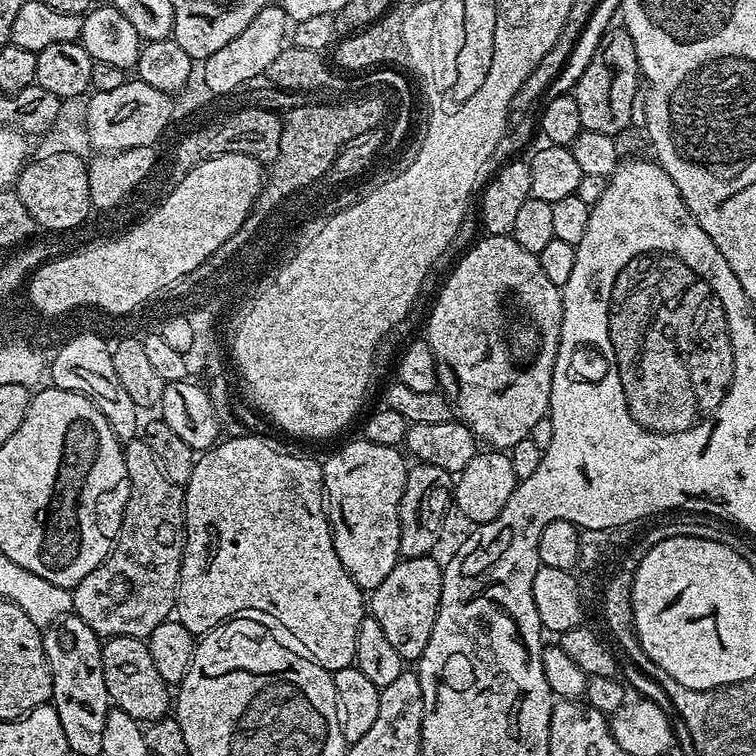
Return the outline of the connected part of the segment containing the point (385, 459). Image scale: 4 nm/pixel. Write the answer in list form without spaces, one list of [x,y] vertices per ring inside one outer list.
[[[357,438],[357,440],[350,441],[349,444],[342,445],[328,461],[325,459],[322,464],[322,492],[326,497],[328,525],[332,527],[334,550],[338,554],[338,562],[342,562],[342,566],[346,566],[346,574],[350,574],[350,578],[354,578],[356,585],[368,594],[372,593],[378,586],[382,586],[383,580],[386,579],[386,574],[390,574],[390,570],[394,570],[397,560],[401,559],[400,547],[398,546],[398,538],[400,537],[400,503],[402,502],[402,490],[406,486],[409,470],[409,465],[407,463],[404,464],[403,455],[405,456],[405,453],[399,447],[378,446],[369,440]]]

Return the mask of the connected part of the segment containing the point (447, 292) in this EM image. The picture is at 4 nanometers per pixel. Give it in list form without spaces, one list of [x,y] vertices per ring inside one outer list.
[[[485,235],[483,239],[478,241],[457,262],[456,269],[449,274],[448,281],[441,286],[440,293],[436,296],[436,305],[433,306],[432,313],[428,316],[426,339],[436,359],[439,391],[443,392],[454,405],[454,412],[460,423],[465,424],[470,429],[481,445],[487,446],[492,450],[510,450],[518,442],[529,439],[531,430],[537,425],[538,420],[548,416],[554,362],[558,358],[558,342],[562,334],[564,298],[561,288],[554,286],[554,282],[550,282],[550,278],[546,278],[537,253],[522,250],[522,246],[518,246],[518,242],[514,242],[511,235]]]

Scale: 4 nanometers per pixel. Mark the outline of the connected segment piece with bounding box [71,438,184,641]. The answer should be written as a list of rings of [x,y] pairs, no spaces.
[[[142,438],[127,441],[123,450],[130,494],[120,523],[120,535],[116,537],[112,553],[71,589],[72,612],[101,638],[121,636],[147,641],[151,632],[173,615],[176,606],[180,563],[184,557],[184,489],[166,478],[154,450]]]

